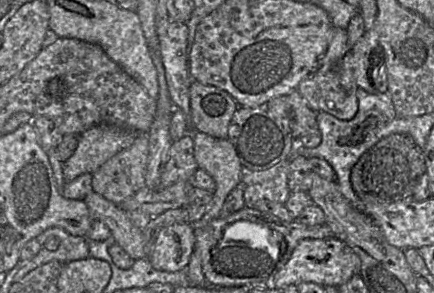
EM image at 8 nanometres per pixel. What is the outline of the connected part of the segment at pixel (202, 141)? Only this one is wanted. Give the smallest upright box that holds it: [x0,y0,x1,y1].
[191,132,242,230]

